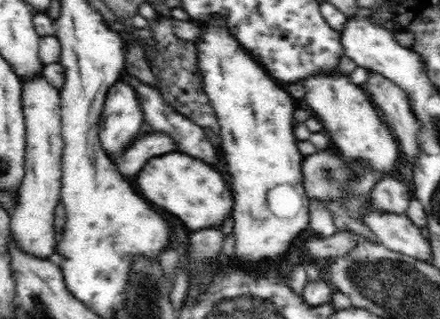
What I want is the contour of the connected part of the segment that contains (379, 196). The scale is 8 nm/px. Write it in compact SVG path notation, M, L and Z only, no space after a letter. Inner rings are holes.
M395 175L380 177L371 190L371 203L380 213L404 215L410 201L408 186Z

